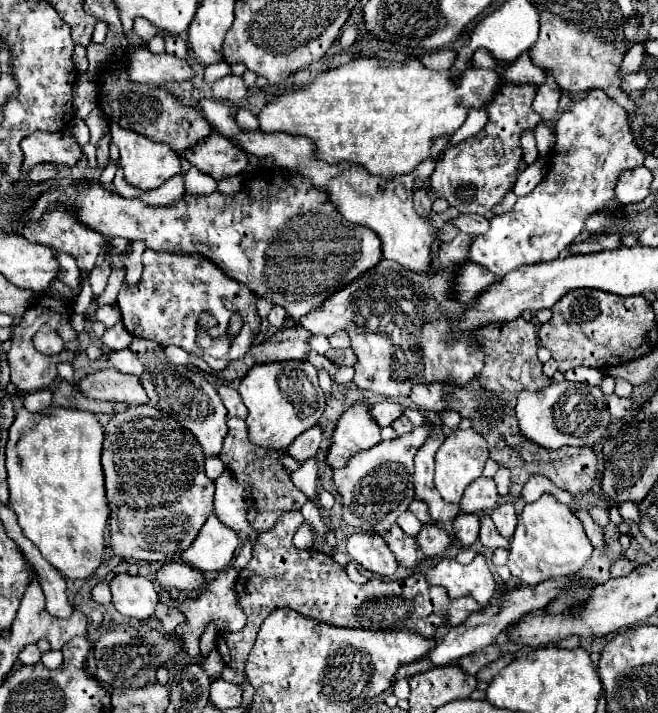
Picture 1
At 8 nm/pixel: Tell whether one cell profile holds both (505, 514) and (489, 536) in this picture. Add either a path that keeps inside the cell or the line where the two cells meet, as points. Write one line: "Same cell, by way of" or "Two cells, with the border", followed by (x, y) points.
Two cells, with the border (490, 516), (490, 518), (494, 521), (494, 524), (496, 525), (498, 532), (500, 532), (500, 534), (504, 538), (511, 540)

